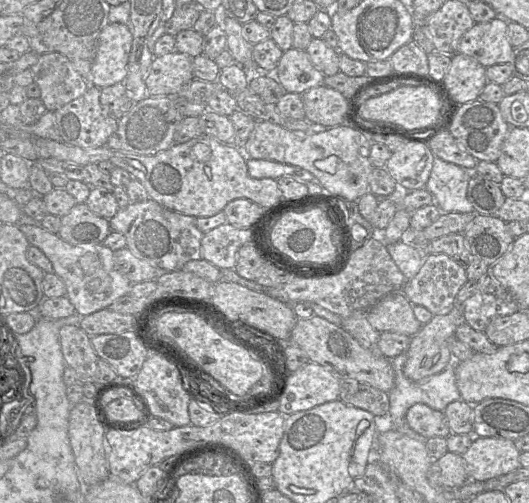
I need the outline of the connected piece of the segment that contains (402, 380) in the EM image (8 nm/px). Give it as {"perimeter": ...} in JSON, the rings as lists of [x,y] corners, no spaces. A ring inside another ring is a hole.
{"perimeter":[[[406,351],[402,352],[391,360],[394,370],[394,386],[388,392],[389,396],[389,411],[388,415],[392,422],[392,426],[398,430],[403,430],[407,435],[422,439],[423,438],[412,431],[405,423],[405,415],[407,410],[416,403],[423,403],[429,407],[444,411],[447,405],[453,401],[461,399],[460,392],[456,384],[454,365],[451,365],[438,374],[425,377],[419,381],[412,381],[403,373],[403,367],[406,362]]]}

